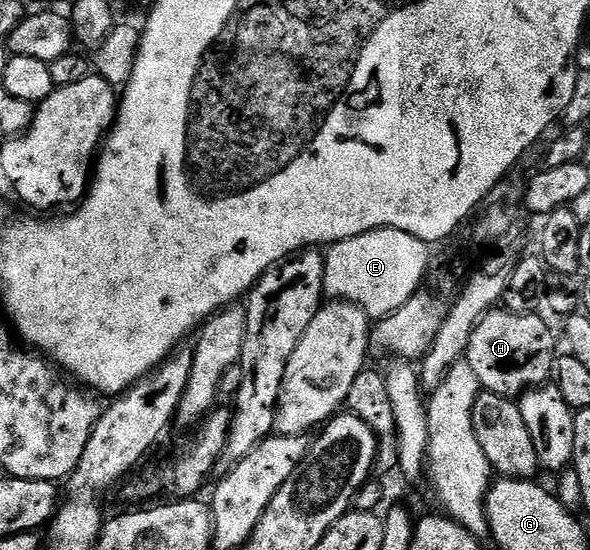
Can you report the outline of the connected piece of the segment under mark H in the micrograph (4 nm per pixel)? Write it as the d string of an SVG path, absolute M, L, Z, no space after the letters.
M496 306L481 318L477 330L473 330L473 338L469 338L465 359L473 366L482 391L518 398L552 379L557 359L555 332L541 317L539 314L513 314Z

